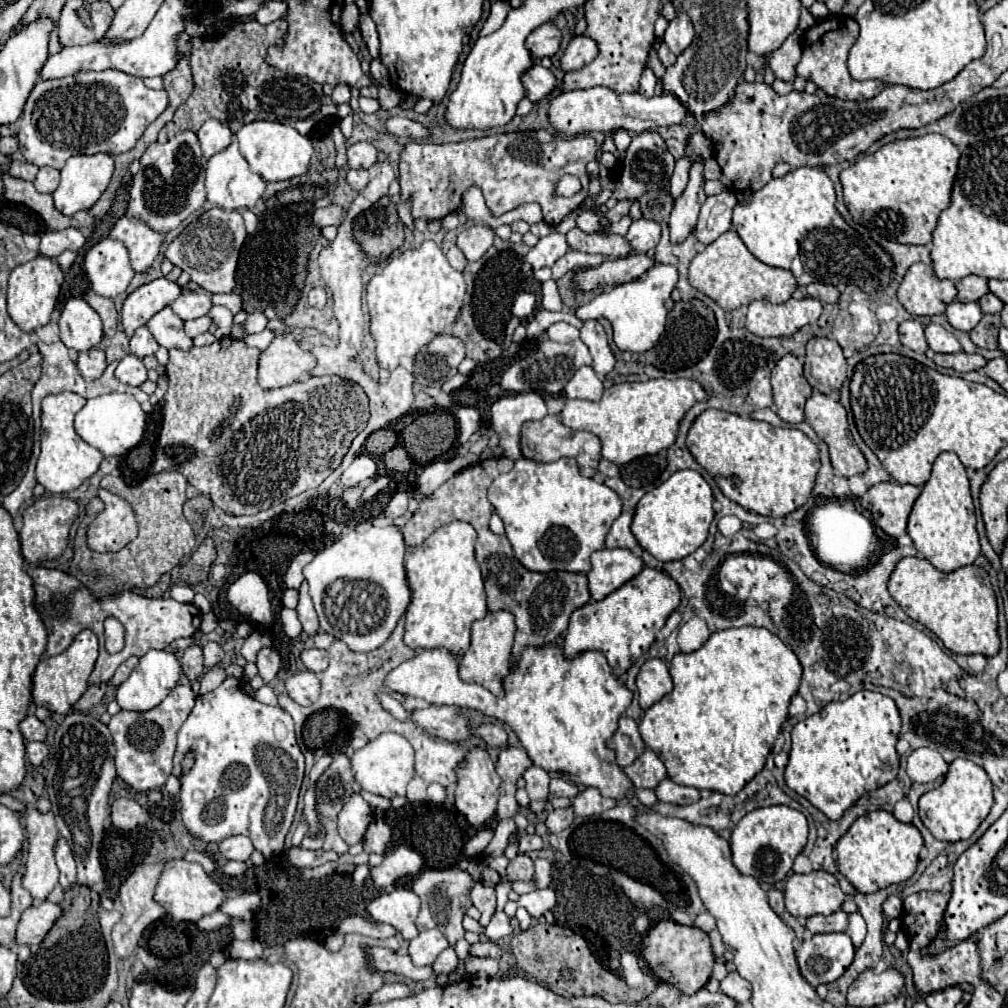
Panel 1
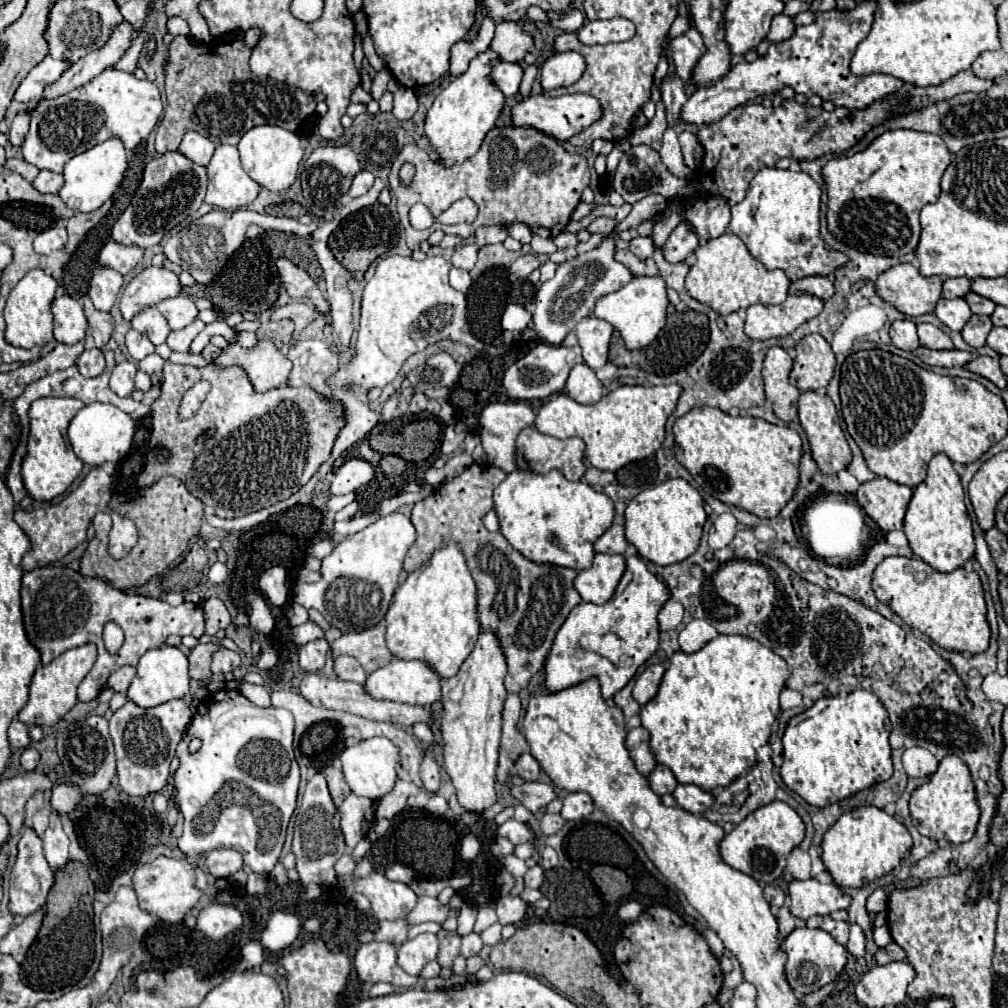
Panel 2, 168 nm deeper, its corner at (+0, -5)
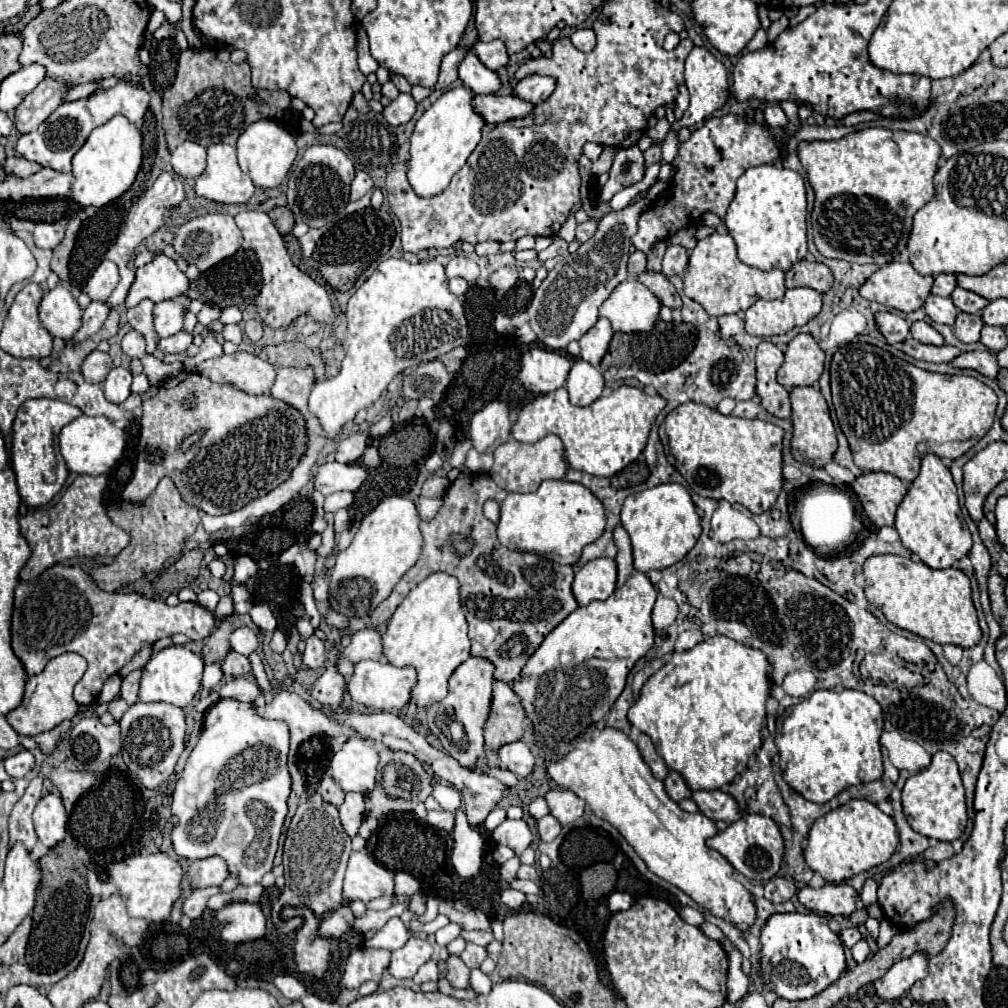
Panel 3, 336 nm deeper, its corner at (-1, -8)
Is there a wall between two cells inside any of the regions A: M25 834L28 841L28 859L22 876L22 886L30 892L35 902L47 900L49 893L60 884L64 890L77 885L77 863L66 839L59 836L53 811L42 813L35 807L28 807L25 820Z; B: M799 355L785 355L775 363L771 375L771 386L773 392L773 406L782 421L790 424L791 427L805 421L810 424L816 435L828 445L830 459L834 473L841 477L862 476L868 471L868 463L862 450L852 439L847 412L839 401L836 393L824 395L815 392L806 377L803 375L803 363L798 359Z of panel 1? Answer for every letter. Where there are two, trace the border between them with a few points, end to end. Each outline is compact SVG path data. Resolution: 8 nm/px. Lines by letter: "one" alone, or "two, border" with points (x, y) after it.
A: two, border (59, 836), (54, 847), (54, 860), (58, 869), (59, 882)
B: two, border (814, 391), (805, 401), (803, 408), (805, 420)

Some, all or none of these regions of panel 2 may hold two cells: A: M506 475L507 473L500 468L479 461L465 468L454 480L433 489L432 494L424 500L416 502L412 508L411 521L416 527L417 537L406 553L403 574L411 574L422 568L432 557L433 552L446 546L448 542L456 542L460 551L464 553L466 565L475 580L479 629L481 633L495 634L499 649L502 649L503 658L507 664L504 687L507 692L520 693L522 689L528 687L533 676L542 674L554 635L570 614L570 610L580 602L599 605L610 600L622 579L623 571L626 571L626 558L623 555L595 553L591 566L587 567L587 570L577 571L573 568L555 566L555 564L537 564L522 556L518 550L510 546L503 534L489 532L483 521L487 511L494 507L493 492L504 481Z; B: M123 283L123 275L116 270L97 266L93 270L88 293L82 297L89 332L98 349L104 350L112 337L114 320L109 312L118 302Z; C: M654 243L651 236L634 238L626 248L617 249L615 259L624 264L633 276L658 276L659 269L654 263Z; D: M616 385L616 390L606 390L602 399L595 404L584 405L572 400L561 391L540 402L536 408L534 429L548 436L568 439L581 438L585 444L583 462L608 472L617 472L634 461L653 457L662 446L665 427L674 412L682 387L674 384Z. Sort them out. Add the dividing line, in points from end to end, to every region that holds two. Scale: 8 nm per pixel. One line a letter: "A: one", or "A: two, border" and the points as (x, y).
A: two, border (578, 571), (572, 580), (572, 585), (583, 601)
B: two, border (87, 295), (96, 309), (108, 312)
C: two, border (627, 246), (631, 253), (642, 260), (650, 256), (652, 257)
D: one

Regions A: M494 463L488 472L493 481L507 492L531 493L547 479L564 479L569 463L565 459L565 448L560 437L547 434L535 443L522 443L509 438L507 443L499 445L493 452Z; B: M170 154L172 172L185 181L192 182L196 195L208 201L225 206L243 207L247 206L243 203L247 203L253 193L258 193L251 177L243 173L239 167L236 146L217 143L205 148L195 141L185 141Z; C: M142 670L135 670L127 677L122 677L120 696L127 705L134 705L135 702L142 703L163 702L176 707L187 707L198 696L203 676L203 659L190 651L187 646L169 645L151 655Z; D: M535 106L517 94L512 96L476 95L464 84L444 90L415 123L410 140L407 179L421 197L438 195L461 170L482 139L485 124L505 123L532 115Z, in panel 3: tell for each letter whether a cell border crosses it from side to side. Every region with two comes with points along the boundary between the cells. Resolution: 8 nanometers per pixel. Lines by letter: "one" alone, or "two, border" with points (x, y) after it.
A: one
B: two, border (206, 148), (206, 164), (204, 169), (192, 182)
C: two, border (142, 670), (137, 691), (138, 700)
D: two, border (475, 94), (472, 99), (472, 105), (486, 123)

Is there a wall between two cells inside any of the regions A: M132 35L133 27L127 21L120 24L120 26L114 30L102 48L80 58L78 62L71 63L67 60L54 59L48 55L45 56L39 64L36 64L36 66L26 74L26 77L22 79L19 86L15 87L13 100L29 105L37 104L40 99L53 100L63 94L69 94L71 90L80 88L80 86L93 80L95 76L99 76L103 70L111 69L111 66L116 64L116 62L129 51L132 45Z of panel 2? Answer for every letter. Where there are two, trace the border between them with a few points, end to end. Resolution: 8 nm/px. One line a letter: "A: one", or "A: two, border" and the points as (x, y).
A: two, border (72, 65), (41, 91), (41, 98)

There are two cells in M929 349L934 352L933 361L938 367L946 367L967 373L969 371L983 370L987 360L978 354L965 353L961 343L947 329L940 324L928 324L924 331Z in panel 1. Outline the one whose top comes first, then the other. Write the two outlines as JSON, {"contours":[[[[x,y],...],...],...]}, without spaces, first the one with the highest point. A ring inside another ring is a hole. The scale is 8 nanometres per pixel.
{"contours":[[[[928,324],[924,331],[928,341],[929,349],[932,349],[934,354],[950,354],[963,351],[960,341],[952,334],[951,329],[947,329],[940,324]]],[[[964,350],[959,351],[959,353],[937,353],[933,356],[933,361],[938,367],[946,367],[960,373],[983,370],[987,362],[985,357],[978,354],[965,353]]]]}

